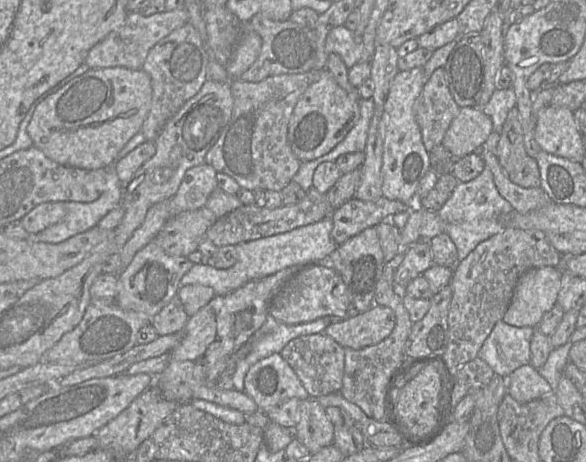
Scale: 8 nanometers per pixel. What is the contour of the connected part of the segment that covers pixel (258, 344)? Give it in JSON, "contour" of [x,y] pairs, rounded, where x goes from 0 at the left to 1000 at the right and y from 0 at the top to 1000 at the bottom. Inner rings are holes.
{"contour":[[[461,680],[449,703],[430,725],[423,753],[410,768],[396,768],[403,779],[396,810],[398,838],[404,846],[416,846],[416,818],[425,797],[468,764],[478,764],[483,751],[497,736],[519,727],[553,719],[561,703],[596,688],[548,686],[536,695],[491,703],[471,695]]]}

